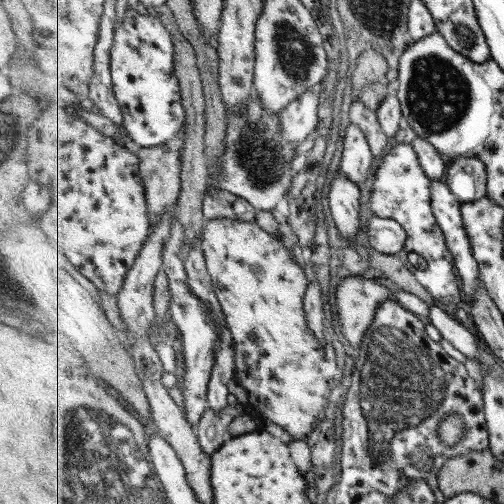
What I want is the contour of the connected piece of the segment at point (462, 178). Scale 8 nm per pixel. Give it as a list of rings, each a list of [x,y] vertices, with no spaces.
[[[474,156],[451,161],[444,181],[461,203],[475,202],[489,193],[485,163]]]

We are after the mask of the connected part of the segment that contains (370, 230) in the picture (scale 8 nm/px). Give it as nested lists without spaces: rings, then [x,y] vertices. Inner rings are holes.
[[[371,217],[364,227],[368,242],[375,251],[385,254],[397,254],[403,250],[407,240],[407,231],[395,220]]]

